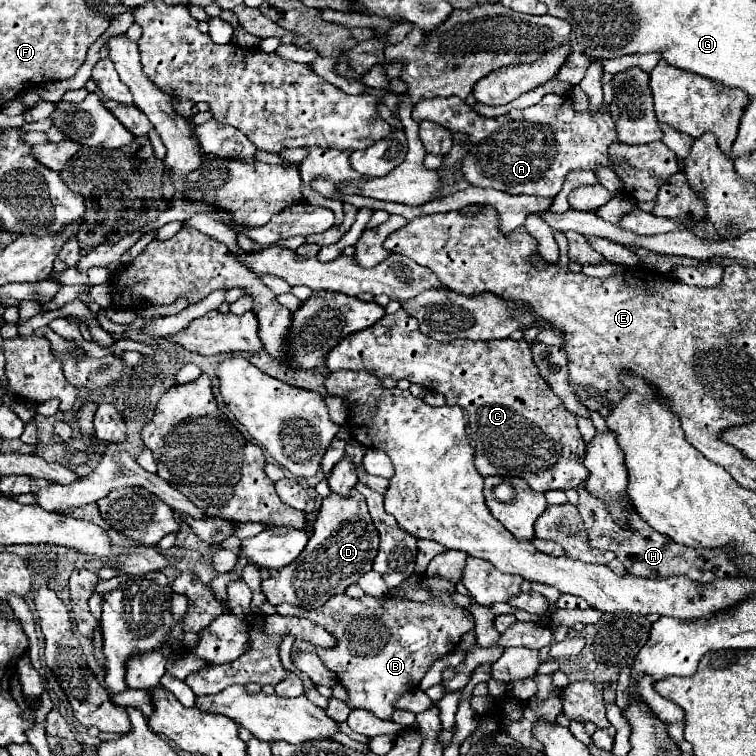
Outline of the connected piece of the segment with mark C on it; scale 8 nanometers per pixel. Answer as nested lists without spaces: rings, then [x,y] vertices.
[[[403,309],[393,315],[383,315],[373,327],[367,327],[359,333],[345,337],[329,355],[327,369],[367,369],[375,375],[407,379],[429,391],[445,395],[447,405],[459,405],[465,411],[467,435],[475,449],[475,469],[483,477],[501,475],[501,477],[521,477],[529,483],[533,491],[551,491],[551,489],[577,489],[589,477],[587,467],[581,463],[586,445],[578,431],[576,416],[573,415],[559,397],[551,391],[547,381],[539,375],[537,365],[533,363],[531,343],[527,341],[469,341],[455,339],[449,343],[439,343],[419,331],[417,319],[409,317]]]

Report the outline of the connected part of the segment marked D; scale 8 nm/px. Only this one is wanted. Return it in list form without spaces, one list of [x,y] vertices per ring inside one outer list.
[[[353,491],[351,497],[339,497],[331,493],[323,499],[321,511],[313,525],[309,543],[301,555],[289,563],[289,567],[279,569],[277,577],[263,581],[263,593],[271,605],[289,603],[301,609],[319,609],[333,595],[345,593],[345,589],[365,571],[373,567],[379,549],[379,533],[369,517],[367,505],[363,505],[363,495]]]

